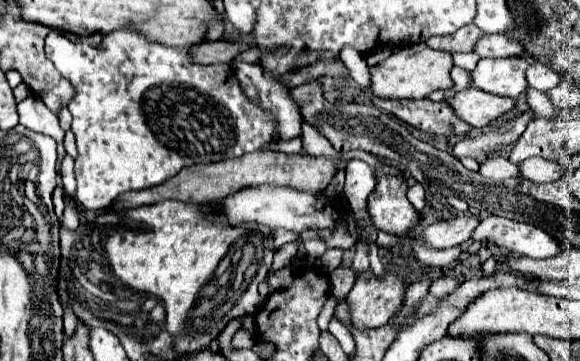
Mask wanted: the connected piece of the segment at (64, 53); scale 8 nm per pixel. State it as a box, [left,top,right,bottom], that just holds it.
[45,27,277,209]

